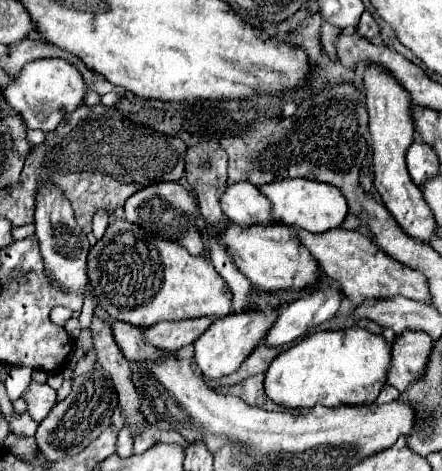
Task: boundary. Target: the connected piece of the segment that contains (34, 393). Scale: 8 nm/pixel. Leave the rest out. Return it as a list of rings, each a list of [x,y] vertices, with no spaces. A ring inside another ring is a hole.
[[[30,382],[30,386],[26,388],[26,392],[22,394],[22,398],[28,404],[28,414],[36,420],[42,422],[42,418],[54,408],[56,404],[56,392],[48,386],[48,384],[38,384],[38,382]]]

